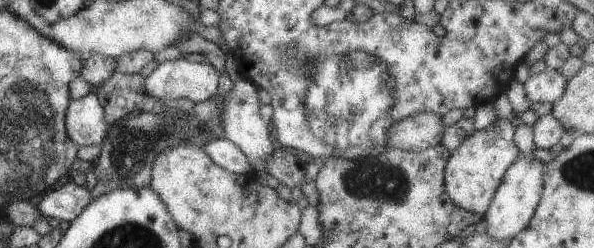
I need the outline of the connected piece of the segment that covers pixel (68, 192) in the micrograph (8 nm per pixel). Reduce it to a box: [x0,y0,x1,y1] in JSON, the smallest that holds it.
[35,182,92,222]

